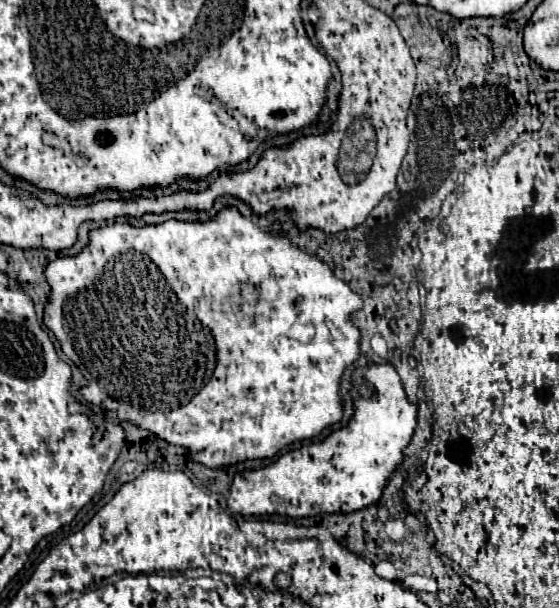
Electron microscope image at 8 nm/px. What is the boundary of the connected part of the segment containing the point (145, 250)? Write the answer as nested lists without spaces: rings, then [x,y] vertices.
[[[236,208],[222,210],[206,224],[168,220],[160,226],[136,228],[130,224],[112,224],[92,230],[88,248],[84,248],[76,258],[58,258],[46,266],[46,280],[52,294],[44,312],[44,324],[60,340],[62,352],[86,376],[86,400],[92,402],[92,398],[88,398],[92,396],[92,382],[104,386],[108,396],[120,404],[116,418],[146,428],[170,444],[188,448],[192,460],[208,468],[220,468],[246,458],[270,458],[284,446],[296,440],[312,438],[320,434],[322,428],[336,424],[342,418],[338,398],[340,376],[344,368],[360,356],[360,332],[350,324],[350,312],[362,308],[360,296],[352,292],[346,282],[338,280],[324,262],[292,246],[282,236],[272,236],[254,226],[250,220],[240,216]]]

